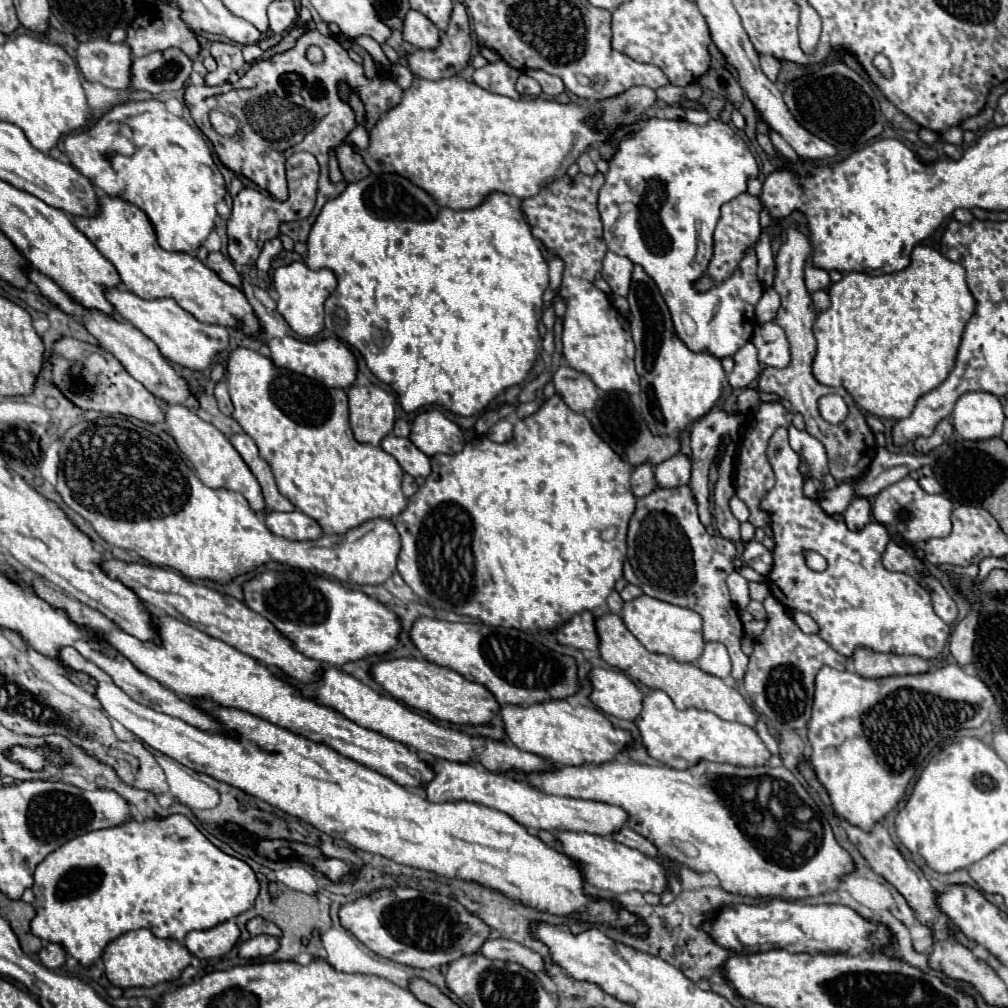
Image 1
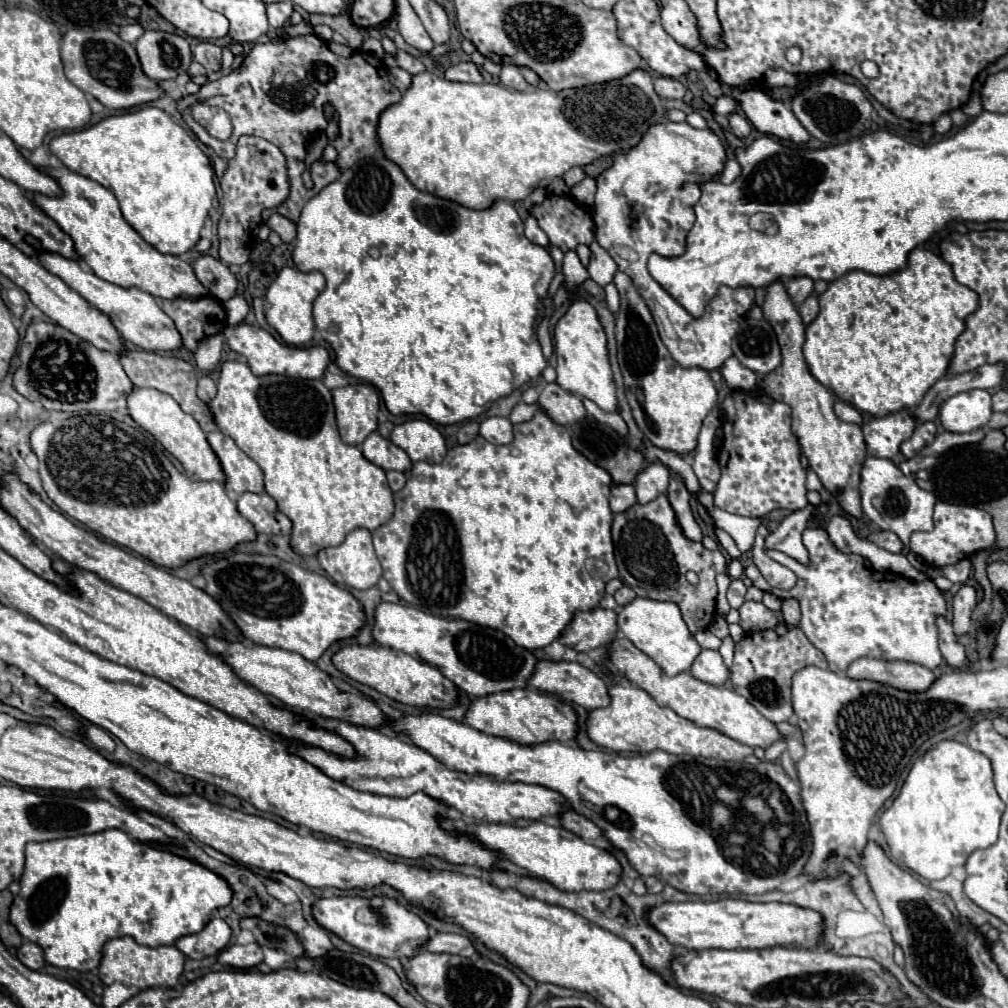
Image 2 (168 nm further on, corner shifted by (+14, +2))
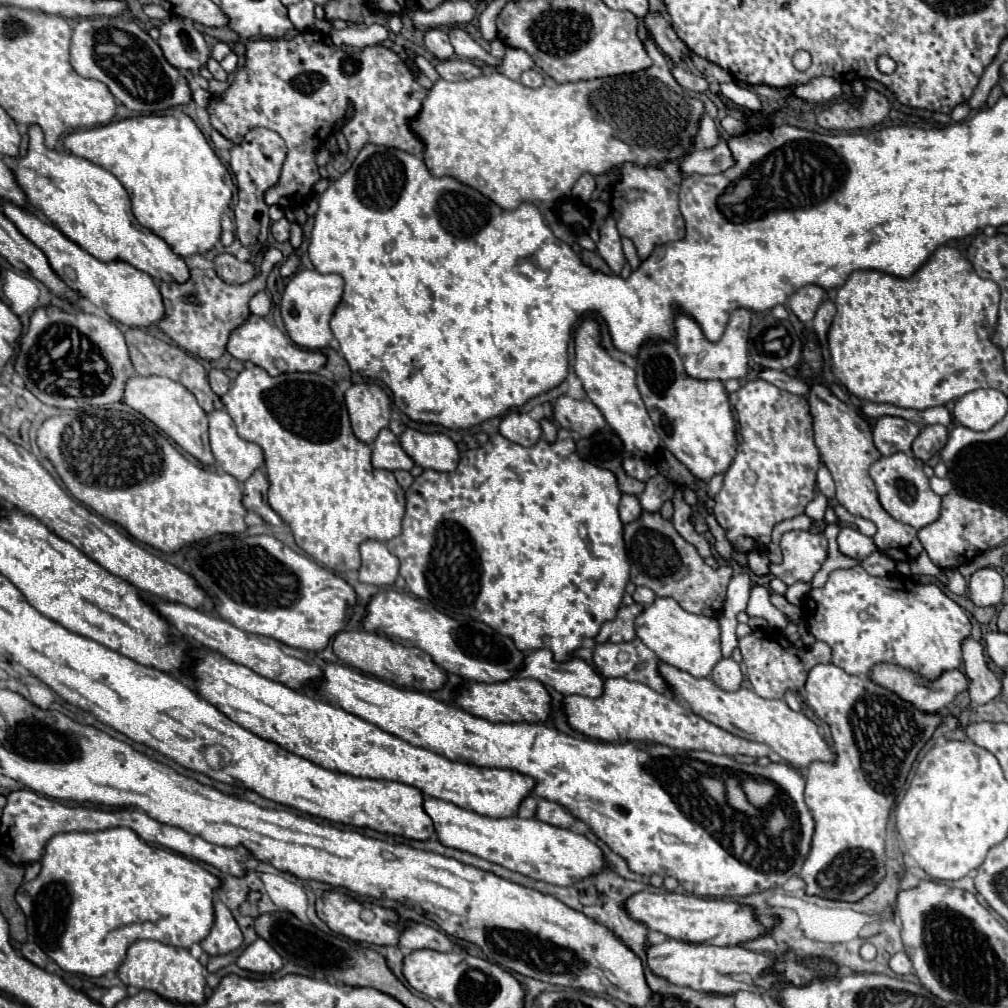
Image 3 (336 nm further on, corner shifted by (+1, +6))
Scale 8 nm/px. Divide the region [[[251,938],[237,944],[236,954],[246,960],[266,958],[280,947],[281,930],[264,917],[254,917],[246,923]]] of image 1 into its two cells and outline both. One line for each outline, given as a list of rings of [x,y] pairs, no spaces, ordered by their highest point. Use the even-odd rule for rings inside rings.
[[[254,917],[246,923],[246,929],[248,930],[250,936],[260,936],[261,934],[268,935],[268,937],[274,937],[280,939],[281,930],[279,930],[276,924],[266,920],[264,917]]]
[[[261,934],[260,936],[254,936],[243,943],[237,944],[236,954],[239,958],[246,960],[266,958],[276,952],[280,947],[280,940],[274,937],[268,937],[268,935]]]

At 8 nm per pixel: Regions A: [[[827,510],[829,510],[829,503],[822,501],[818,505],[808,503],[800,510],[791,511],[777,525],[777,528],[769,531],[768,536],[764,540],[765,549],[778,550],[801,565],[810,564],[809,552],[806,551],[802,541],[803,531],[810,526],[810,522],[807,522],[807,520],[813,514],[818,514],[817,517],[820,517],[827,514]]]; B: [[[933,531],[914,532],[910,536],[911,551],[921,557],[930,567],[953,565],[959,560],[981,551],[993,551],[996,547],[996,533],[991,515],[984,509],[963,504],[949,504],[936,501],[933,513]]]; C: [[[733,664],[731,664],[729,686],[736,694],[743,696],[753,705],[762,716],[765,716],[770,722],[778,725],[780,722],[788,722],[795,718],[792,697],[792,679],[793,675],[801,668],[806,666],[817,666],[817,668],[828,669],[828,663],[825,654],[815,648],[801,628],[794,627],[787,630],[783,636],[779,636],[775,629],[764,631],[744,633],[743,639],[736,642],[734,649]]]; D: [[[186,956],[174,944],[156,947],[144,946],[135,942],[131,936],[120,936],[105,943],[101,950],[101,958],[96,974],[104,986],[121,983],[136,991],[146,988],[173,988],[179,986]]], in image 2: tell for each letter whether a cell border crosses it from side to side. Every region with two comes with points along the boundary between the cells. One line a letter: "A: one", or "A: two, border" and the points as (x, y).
A: one
B: one
C: one
D: one

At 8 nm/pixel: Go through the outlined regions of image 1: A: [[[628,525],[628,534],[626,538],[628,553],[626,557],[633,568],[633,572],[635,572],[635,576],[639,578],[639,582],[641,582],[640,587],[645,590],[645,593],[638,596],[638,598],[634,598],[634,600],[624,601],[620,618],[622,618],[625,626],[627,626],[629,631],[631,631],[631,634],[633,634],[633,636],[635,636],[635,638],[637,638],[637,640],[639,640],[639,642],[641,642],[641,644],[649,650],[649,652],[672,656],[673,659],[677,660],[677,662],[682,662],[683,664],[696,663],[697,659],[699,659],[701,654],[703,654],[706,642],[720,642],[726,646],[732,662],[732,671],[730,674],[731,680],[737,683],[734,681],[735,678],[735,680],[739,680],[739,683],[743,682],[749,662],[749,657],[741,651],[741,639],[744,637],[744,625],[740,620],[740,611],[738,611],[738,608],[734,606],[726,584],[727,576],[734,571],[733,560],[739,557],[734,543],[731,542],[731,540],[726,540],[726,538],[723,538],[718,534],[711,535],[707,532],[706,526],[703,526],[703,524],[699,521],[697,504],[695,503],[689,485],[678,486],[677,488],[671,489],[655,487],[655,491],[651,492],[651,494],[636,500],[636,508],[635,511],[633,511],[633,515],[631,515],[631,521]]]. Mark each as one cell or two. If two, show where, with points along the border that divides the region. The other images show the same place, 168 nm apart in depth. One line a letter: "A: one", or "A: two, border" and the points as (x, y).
A: two, border (645, 591), (657, 599), (694, 610), (701, 618), (701, 634), (705, 642)

